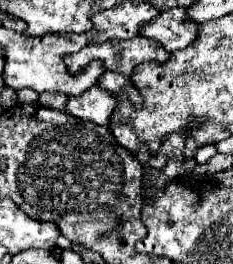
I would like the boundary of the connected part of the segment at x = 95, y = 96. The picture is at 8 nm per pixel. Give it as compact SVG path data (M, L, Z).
M91 86L81 96L69 98L65 112L75 116L75 118L81 118L81 120L109 126L109 118L115 110L115 104L117 104L117 100L111 96L111 92L101 90L97 86Z

